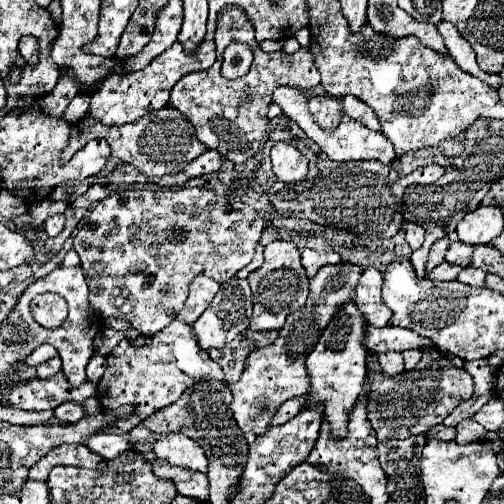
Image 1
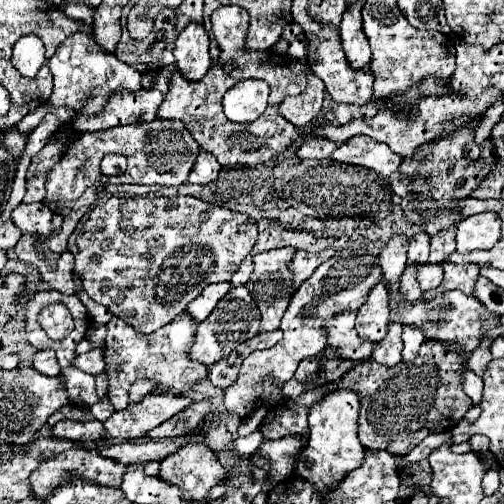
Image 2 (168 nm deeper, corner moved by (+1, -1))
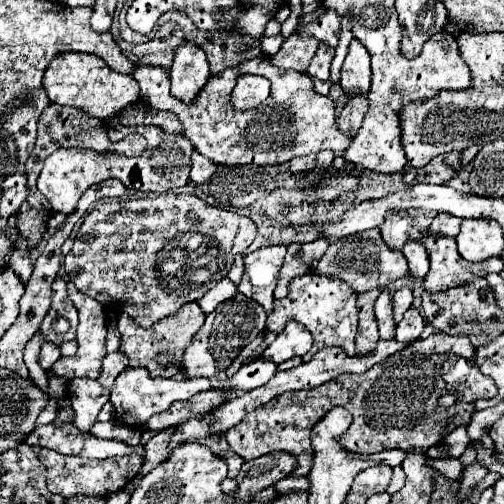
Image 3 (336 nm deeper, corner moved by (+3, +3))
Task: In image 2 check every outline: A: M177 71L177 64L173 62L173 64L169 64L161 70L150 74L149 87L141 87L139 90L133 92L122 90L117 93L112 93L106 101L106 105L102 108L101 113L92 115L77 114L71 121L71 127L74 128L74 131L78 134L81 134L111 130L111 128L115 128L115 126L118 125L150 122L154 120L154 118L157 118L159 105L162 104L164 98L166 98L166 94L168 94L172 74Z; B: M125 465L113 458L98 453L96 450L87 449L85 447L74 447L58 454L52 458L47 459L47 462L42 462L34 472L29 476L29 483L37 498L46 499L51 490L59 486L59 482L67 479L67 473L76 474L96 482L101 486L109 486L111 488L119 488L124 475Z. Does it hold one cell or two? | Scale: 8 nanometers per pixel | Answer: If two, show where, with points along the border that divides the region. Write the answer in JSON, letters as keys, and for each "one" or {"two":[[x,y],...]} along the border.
{"A":"one","B":"one"}

